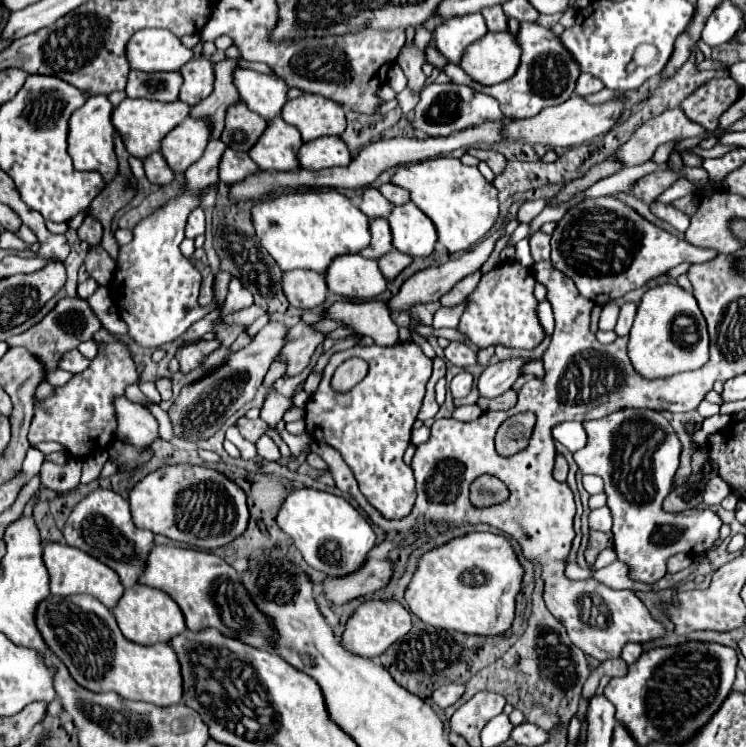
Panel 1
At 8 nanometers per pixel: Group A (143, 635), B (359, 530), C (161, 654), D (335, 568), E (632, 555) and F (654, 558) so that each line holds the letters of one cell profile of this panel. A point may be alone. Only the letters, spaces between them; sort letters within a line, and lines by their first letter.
A
B D
C
E F

